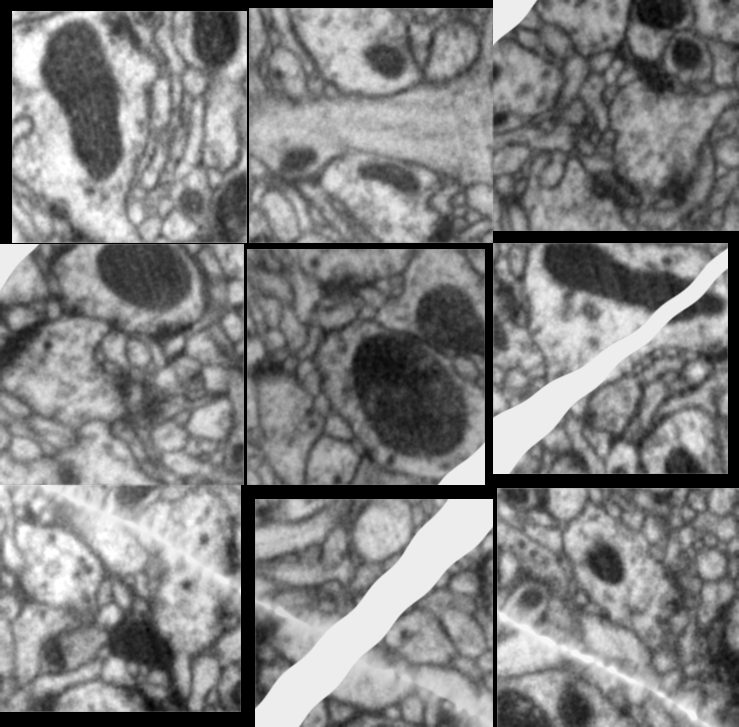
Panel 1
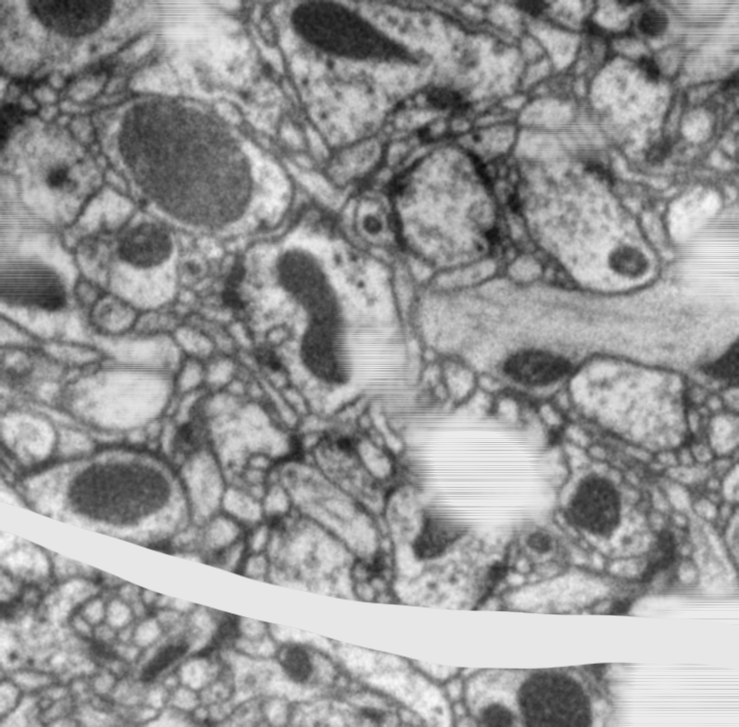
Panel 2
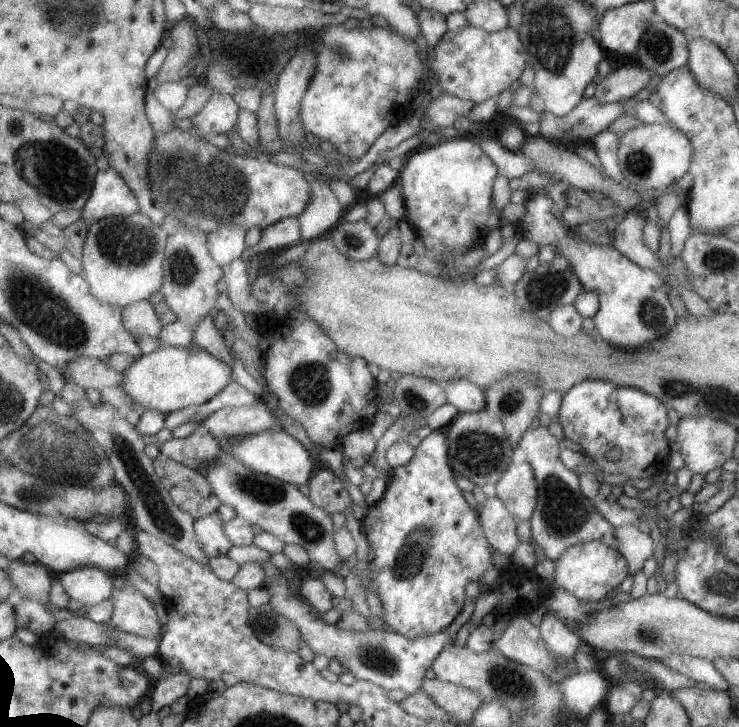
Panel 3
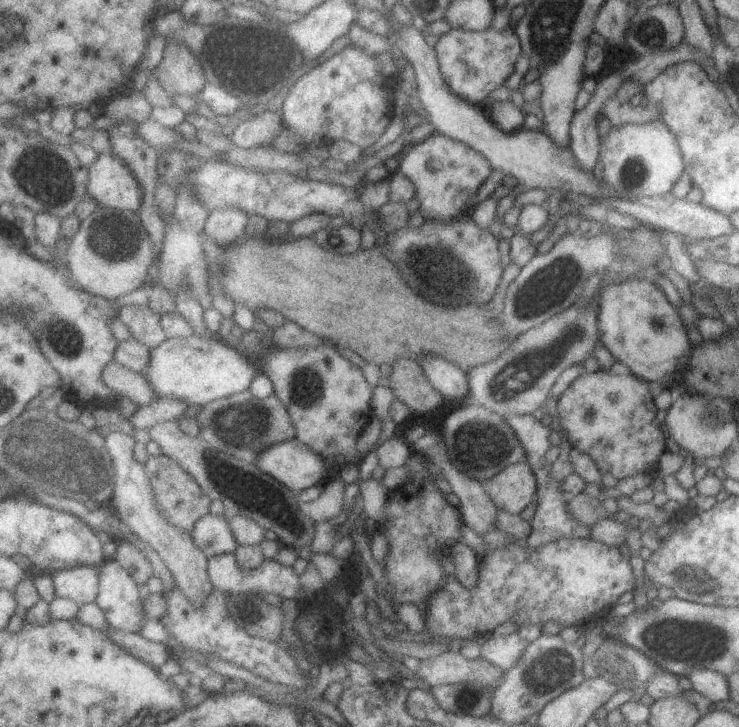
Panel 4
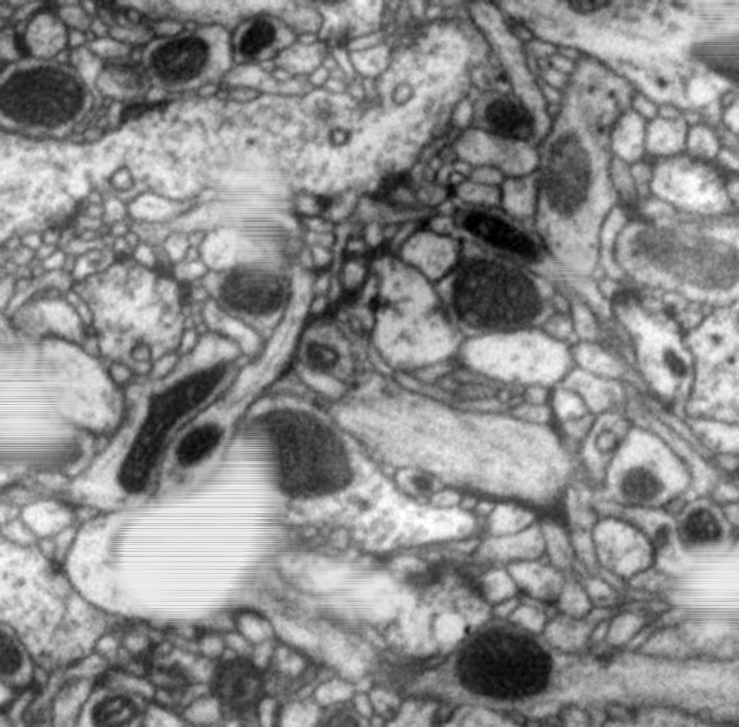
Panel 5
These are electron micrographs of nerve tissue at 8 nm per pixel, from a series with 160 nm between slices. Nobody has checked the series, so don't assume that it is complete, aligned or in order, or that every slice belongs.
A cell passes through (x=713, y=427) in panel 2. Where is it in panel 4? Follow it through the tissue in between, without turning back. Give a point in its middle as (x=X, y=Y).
(x=703, y=427)

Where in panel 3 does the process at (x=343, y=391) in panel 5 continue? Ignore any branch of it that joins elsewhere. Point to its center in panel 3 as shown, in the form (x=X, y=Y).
(x=467, y=398)

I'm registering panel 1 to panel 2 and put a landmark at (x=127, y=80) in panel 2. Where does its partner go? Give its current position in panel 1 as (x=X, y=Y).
(x=364, y=320)

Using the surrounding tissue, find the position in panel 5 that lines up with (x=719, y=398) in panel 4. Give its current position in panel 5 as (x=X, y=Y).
(x=19, y=341)

